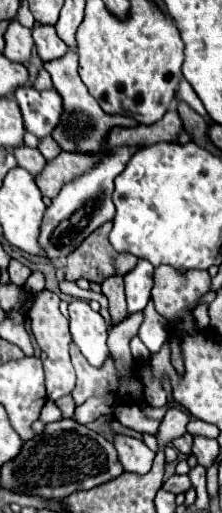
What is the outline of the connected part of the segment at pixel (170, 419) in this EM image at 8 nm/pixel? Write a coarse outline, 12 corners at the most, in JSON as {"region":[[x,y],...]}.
{"region":[[175,407],[165,415],[157,433],[161,449],[187,433],[191,415]]}

